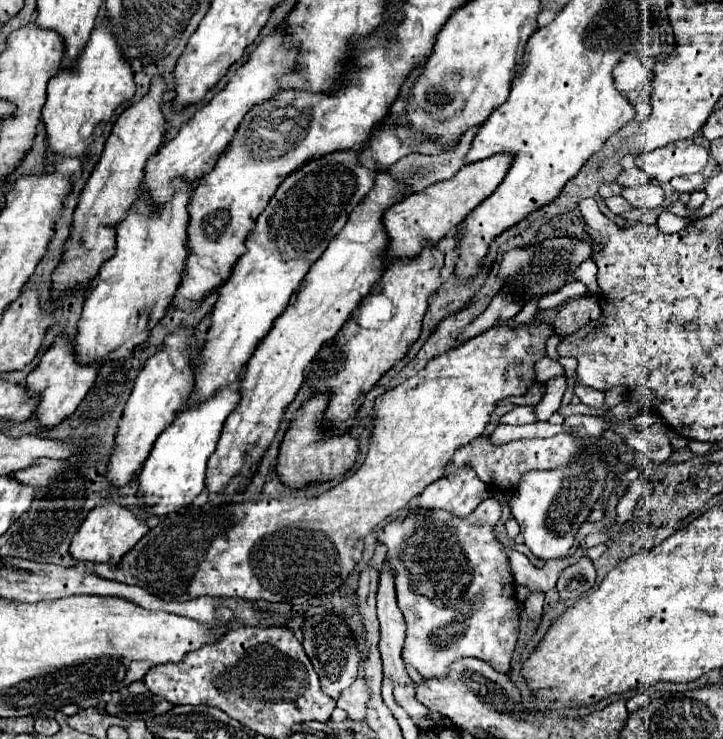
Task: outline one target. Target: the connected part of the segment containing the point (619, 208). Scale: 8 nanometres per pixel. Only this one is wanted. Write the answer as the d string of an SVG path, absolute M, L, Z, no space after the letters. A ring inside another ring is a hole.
M609 197L609 199L605 199L605 205L615 215L621 215L621 213L625 213L625 211L631 209L631 205L623 197Z

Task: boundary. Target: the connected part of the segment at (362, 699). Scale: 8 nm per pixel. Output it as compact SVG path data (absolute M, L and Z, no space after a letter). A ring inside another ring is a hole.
M357 679L351 687L347 687L341 697L337 699L337 707L347 711L347 715L361 723L365 721L365 707L367 707L367 701L369 701L369 689L365 685L365 679Z

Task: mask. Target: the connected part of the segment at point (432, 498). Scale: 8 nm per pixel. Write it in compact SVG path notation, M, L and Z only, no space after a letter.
M463 467L463 471L455 471L455 475L447 475L431 483L417 497L417 507L445 509L453 515L465 517L487 497L491 497L491 489L477 479L471 467Z

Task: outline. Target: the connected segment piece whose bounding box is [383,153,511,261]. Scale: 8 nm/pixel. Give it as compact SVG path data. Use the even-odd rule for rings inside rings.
M493 155L489 159L465 165L453 179L435 183L421 193L407 195L403 201L395 203L395 207L389 207L387 215L383 215L383 227L387 227L387 235L391 235L391 261L415 259L423 247L435 245L447 237L481 201L485 201L499 187L509 167L511 155Z

